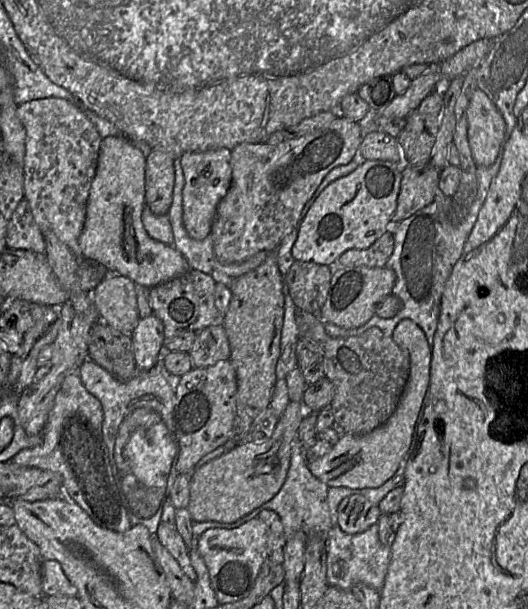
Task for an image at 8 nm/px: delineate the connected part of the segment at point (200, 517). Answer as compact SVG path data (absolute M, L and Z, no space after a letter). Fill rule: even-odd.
M290 400L267 441L261 444L242 442L194 470L187 506L193 521L236 522L279 492L288 474L293 441L297 438L298 429L304 419L302 407L304 406L300 403Z

